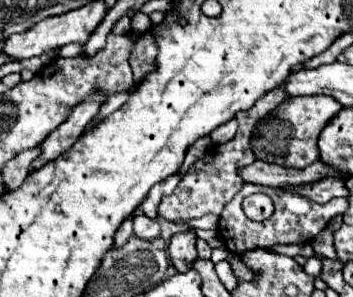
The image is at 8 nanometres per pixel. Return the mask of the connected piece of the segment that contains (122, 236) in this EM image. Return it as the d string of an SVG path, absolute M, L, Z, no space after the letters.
M125 220L125 224L121 224L121 228L119 228L117 234L115 234L115 244L113 244L113 248L121 248L131 236L133 236L131 220Z

